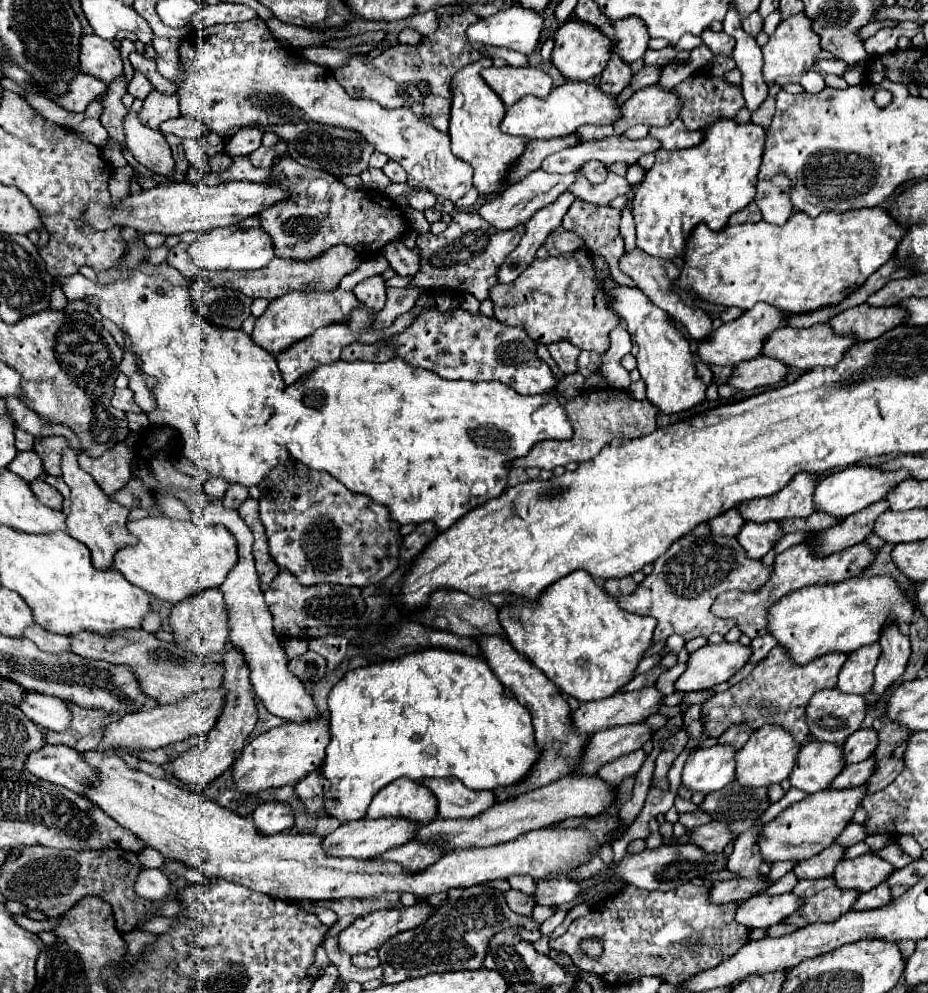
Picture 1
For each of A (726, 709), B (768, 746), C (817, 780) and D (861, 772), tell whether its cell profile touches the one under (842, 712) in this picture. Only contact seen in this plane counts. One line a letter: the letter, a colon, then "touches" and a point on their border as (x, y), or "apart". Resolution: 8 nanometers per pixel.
A: touches (808, 702)
B: apart
C: touches (828, 742)
D: apart

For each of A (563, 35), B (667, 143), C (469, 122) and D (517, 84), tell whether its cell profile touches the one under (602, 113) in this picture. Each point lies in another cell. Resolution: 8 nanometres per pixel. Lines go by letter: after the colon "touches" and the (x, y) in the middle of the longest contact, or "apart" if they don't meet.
A: touches (579, 80)
B: apart
C: touches (507, 133)
D: touches (532, 95)

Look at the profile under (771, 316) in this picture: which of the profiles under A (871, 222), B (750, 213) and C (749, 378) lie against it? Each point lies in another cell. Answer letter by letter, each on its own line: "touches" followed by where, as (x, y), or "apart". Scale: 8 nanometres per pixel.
A: touches (769, 304)
B: apart
C: touches (746, 359)

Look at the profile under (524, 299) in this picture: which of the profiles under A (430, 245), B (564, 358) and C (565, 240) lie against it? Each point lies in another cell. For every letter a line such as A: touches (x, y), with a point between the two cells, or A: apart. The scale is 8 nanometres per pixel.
A: touches (490, 288)
B: touches (566, 341)
C: touches (558, 254)

